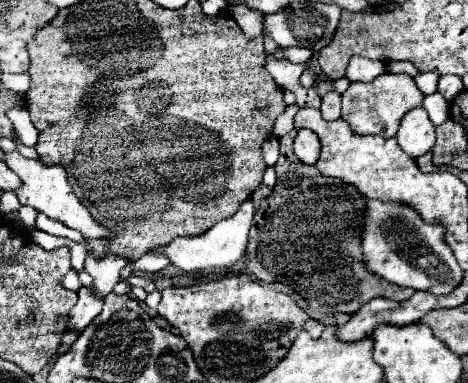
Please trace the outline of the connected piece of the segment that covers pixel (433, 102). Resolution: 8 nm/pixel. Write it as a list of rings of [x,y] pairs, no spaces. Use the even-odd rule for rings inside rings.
[[[430,94],[430,96],[424,98],[424,104],[422,104],[422,106],[426,108],[432,124],[440,126],[440,124],[444,124],[444,122],[448,120],[446,104],[448,104],[448,102],[444,102],[444,98],[440,98],[440,94]]]

